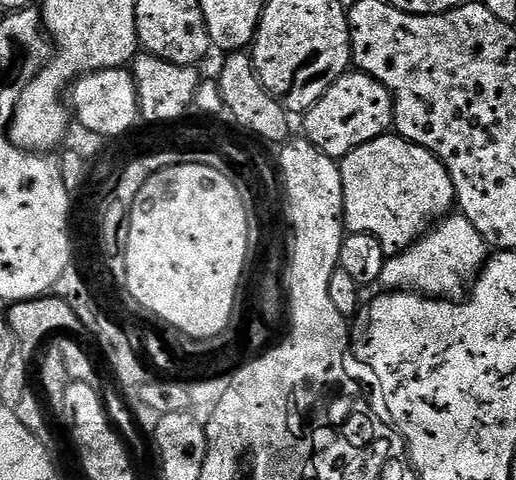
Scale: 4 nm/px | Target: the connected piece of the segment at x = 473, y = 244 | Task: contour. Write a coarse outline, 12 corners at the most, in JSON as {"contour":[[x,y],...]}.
{"contour":[[461,214],[386,257],[378,283],[459,298],[488,256]]}

